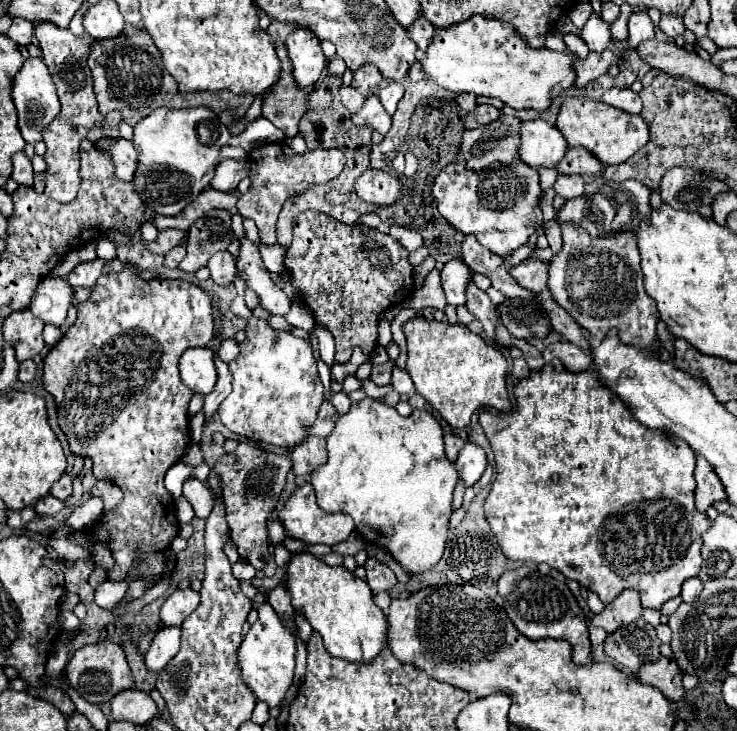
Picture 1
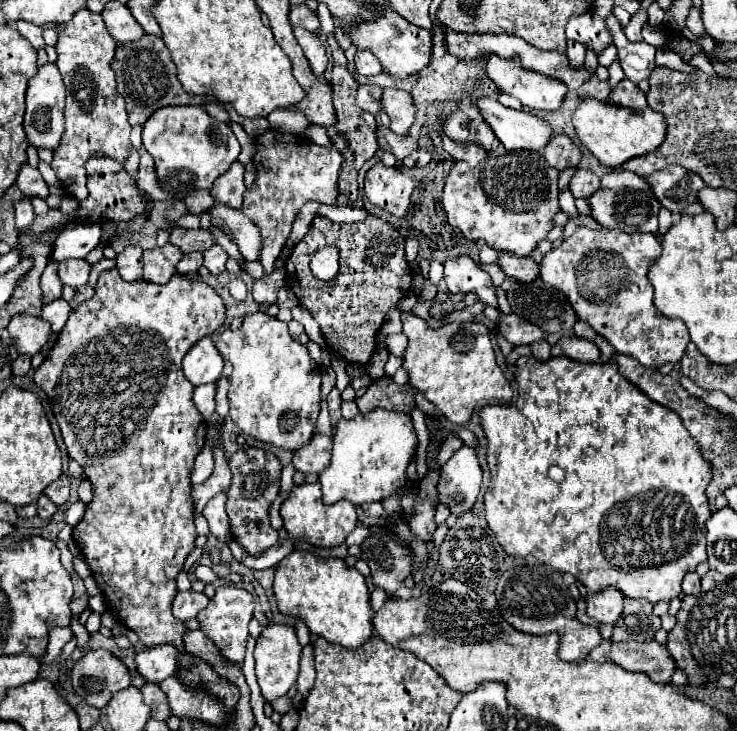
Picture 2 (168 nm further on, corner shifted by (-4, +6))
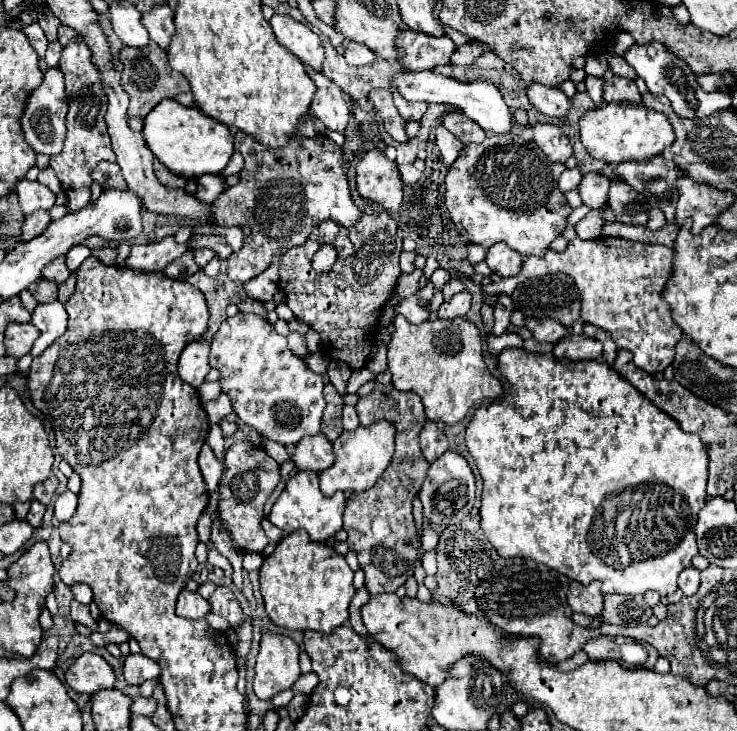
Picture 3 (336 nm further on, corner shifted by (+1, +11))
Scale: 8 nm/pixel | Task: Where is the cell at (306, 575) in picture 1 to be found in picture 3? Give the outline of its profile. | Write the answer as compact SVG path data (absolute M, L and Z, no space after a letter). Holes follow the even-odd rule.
M294 531L282 539L282 543L276 545L274 553L268 555L260 567L260 593L264 599L266 613L270 621L278 627L290 629L290 631L320 631L320 633L332 633L336 627L340 627L348 619L348 603L352 595L356 593L352 585L352 569L344 561L342 555L338 555L330 545L310 541L308 533Z

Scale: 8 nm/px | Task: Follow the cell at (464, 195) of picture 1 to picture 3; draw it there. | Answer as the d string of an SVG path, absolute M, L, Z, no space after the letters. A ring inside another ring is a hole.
M520 135L488 137L484 143L464 145L446 175L446 207L454 225L470 243L492 247L504 241L522 257L544 255L550 243L564 233L572 207L558 189L564 163L550 163L542 149Z

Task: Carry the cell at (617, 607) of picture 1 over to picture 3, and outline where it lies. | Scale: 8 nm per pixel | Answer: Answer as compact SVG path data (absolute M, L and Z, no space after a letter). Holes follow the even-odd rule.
M570 581L570 591L568 591L568 605L572 611L598 617L604 603L602 603L602 591L600 591L600 581L592 581L590 585L582 585L578 581Z

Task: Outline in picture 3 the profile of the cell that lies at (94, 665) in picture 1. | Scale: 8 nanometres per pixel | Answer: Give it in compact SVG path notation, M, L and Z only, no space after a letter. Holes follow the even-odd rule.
M84 653L74 661L74 665L66 671L66 683L78 691L94 695L100 689L112 689L114 671L104 661L104 657L96 653Z

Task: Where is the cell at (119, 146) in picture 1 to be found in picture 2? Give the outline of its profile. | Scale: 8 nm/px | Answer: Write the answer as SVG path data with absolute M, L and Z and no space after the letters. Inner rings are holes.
M143 152L141 154L141 160L139 160L139 170L137 170L137 186L139 190L143 190L145 194L149 194L149 198L153 200L167 200L169 194L161 192L159 190L159 184L157 184L157 178L155 178L155 166L153 166L153 158L149 152Z

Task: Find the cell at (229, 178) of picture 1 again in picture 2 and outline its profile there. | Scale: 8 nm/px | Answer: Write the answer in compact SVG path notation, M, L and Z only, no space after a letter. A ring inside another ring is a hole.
M239 160L233 166L229 166L229 170L225 174L221 174L221 178L217 178L217 182L213 184L213 188L211 188L213 198L229 208L241 210L243 192L245 192L243 172L245 172L245 166Z

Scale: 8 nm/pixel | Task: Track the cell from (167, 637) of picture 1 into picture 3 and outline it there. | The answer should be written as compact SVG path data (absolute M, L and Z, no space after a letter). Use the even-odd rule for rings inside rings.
M128 655L124 659L124 679L128 685L142 685L148 679L160 675L160 665L146 655Z

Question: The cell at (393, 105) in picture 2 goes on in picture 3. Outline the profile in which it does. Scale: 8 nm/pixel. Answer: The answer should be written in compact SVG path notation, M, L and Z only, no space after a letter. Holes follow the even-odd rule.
M394 91L394 105L406 121L420 121L422 115L428 109L426 103L408 103L408 101L404 101L404 97L400 97L400 93L396 93L396 91Z

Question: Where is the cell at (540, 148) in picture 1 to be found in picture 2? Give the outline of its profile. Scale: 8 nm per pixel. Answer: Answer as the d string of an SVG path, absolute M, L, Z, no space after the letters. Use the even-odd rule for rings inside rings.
M479 98L477 106L495 136L507 150L543 150L553 138L553 128L541 116L535 116L527 110L505 108L495 100Z

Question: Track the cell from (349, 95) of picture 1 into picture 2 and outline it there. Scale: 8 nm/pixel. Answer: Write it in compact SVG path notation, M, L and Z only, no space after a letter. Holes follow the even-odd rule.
M361 84L357 88L357 106L361 106L363 110L367 110L371 114L377 114L381 110L379 98L381 98L381 86Z

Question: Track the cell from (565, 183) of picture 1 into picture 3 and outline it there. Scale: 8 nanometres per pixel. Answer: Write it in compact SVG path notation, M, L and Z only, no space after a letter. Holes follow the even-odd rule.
M586 173L580 183L580 197L592 209L602 209L608 201L610 181L600 173Z

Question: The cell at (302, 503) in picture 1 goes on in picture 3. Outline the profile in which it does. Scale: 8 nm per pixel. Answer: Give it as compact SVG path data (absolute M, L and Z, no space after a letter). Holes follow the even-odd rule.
M298 471L290 477L286 489L280 493L272 511L268 515L270 523L282 529L284 533L292 533L296 529L304 529L312 541L326 541L334 537L336 531L342 529L342 513L344 513L344 493L338 491L332 497L324 497L318 487L318 473L316 471Z

